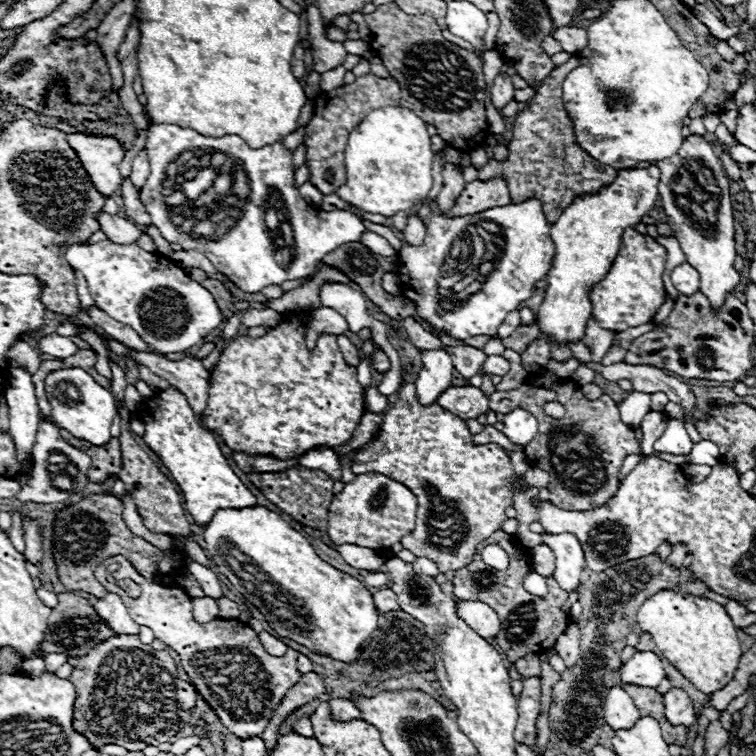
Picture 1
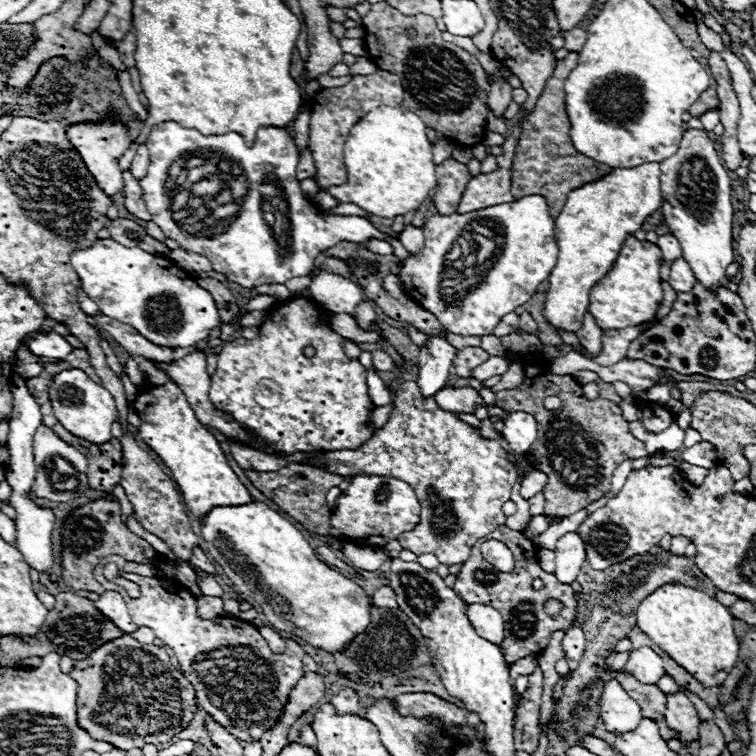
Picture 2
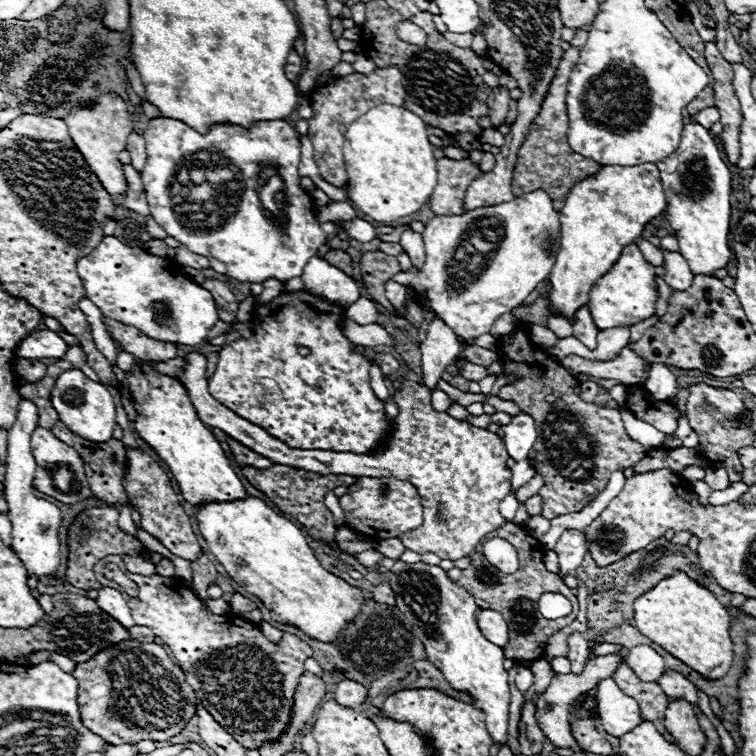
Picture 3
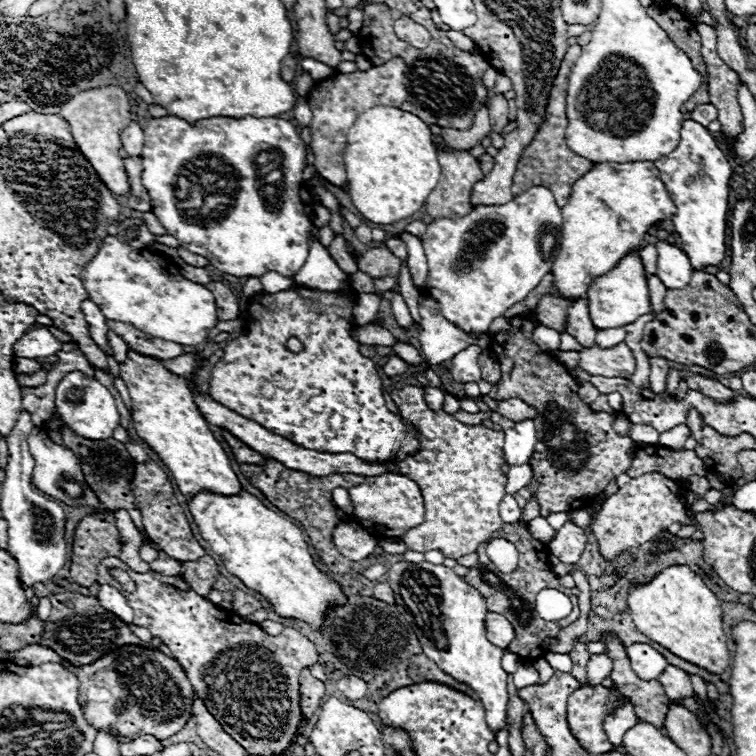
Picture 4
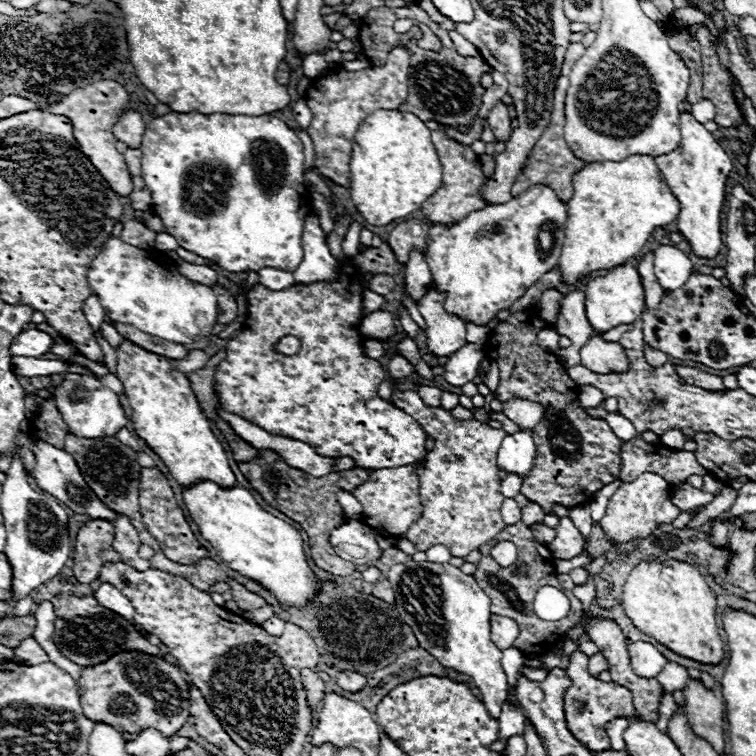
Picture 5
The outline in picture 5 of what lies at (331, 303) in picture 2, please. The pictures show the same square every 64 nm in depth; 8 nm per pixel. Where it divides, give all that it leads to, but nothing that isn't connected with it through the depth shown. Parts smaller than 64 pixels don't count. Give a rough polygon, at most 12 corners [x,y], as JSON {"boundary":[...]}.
{"boundary":[[314,214],[304,226],[304,260],[298,284],[336,282],[338,262],[330,254]]}

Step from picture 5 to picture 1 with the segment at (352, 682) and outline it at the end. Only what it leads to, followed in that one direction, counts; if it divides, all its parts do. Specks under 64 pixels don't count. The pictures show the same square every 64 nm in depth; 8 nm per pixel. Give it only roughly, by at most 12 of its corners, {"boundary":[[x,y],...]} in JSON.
{"boundary":[[344,698],[330,700],[332,720],[360,718],[354,702]]}

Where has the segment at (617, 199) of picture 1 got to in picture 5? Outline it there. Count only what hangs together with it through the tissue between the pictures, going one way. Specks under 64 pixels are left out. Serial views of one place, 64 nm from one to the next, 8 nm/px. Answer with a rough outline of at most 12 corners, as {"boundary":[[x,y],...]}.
{"boundary":[[650,156],[572,178],[558,270],[568,286],[634,258],[674,222]]}

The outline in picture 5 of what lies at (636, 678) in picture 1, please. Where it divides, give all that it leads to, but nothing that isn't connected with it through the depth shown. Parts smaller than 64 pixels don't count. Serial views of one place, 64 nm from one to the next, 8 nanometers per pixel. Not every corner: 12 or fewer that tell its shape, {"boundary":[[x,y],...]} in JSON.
{"boundary":[[648,642],[628,644],[634,672],[656,678],[668,662]]}

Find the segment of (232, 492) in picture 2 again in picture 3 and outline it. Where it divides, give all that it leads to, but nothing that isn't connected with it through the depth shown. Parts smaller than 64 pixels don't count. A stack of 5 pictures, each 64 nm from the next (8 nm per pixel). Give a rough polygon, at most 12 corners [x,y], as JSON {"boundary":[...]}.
{"boundary":[[128,374],[136,434],[188,504],[248,496],[176,378]]}

